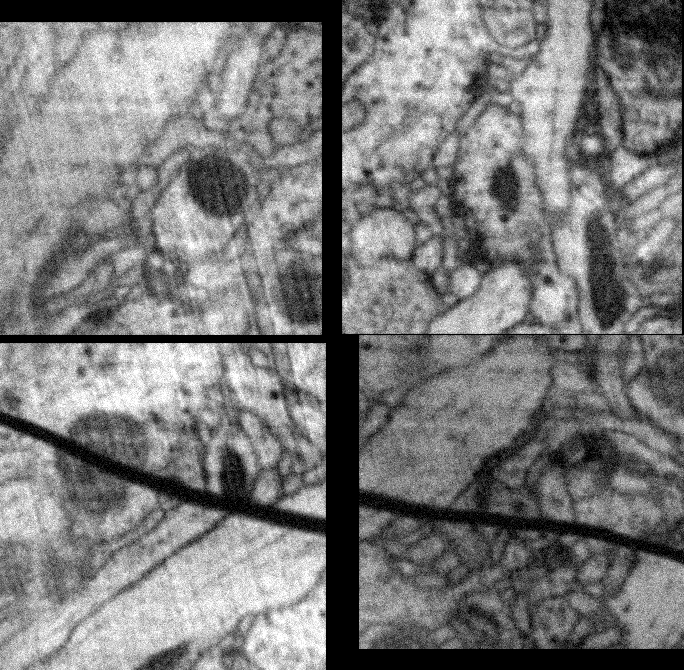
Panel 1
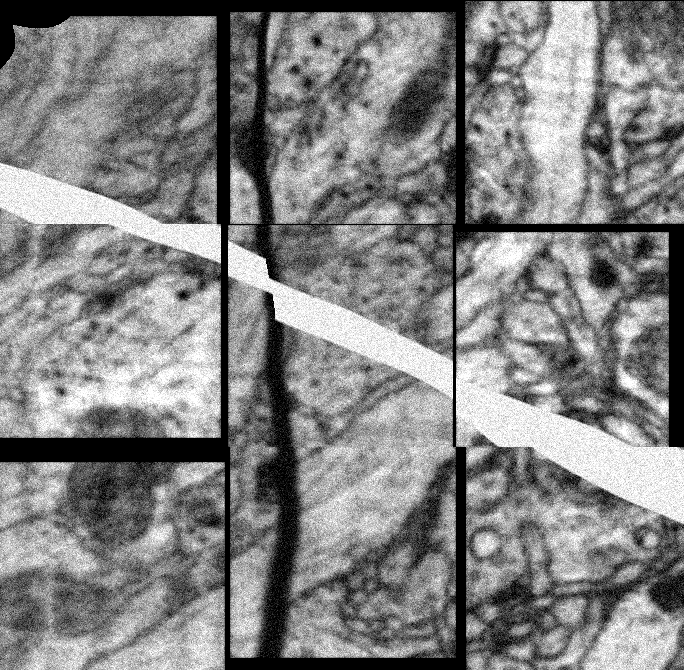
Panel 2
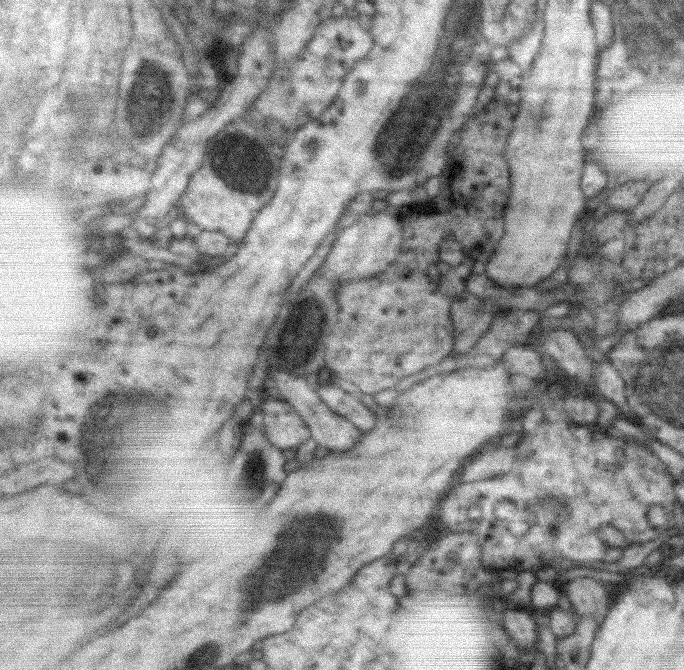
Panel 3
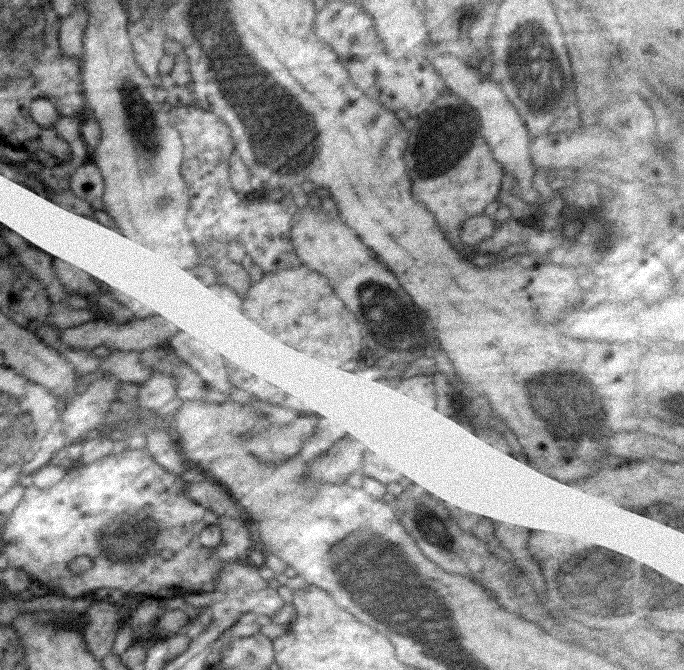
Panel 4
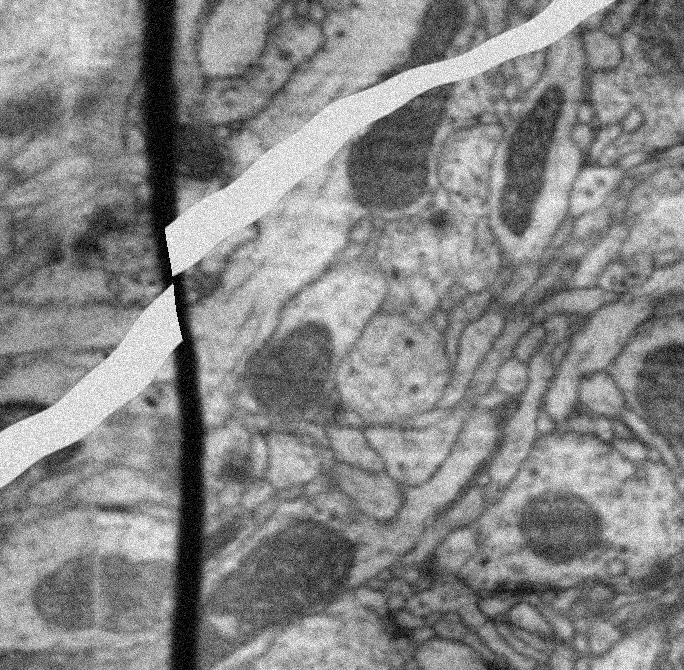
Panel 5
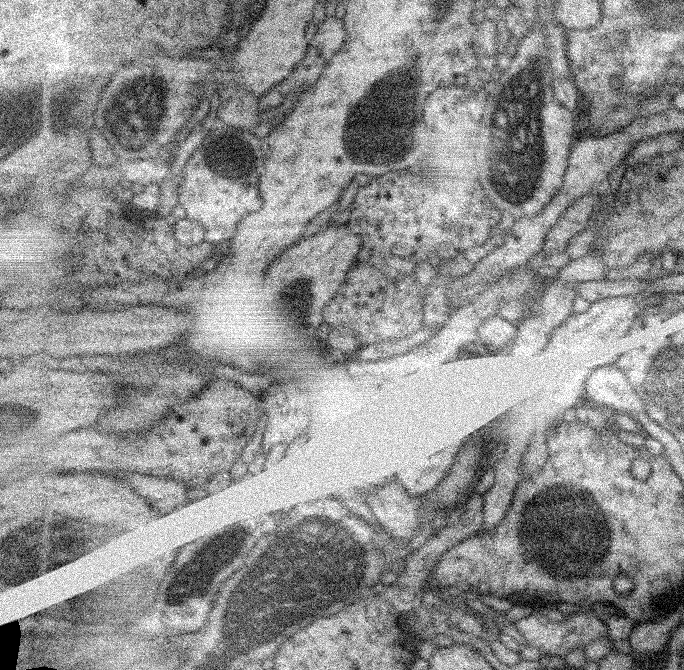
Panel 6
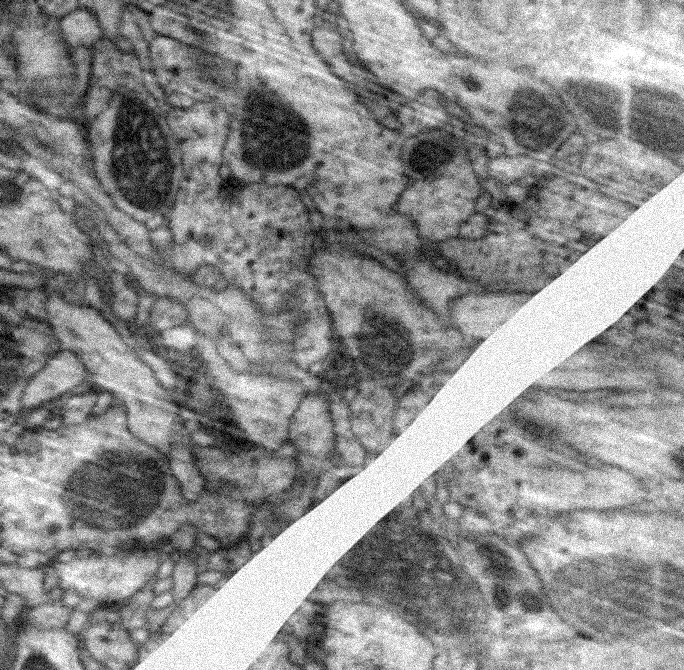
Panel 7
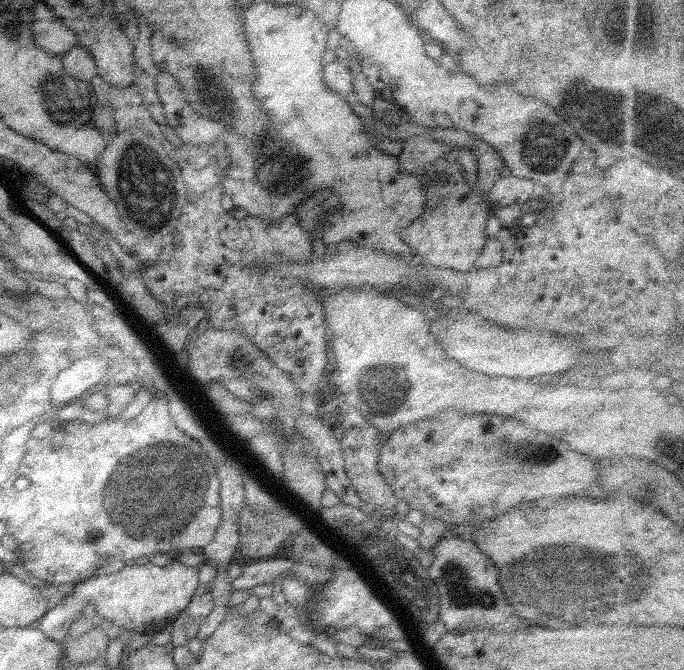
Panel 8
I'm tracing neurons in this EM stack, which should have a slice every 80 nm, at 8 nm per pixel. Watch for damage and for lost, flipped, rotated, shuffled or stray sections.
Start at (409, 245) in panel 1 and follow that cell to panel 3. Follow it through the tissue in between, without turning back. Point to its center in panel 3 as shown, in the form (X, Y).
(298, 345)

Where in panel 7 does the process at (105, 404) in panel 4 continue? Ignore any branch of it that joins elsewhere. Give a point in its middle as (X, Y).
(61, 373)

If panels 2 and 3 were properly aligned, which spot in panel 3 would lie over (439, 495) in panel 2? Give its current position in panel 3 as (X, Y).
(468, 482)

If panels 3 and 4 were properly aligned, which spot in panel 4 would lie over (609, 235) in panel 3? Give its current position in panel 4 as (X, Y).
(58, 273)

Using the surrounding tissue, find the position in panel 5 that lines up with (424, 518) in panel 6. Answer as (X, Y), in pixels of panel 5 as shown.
(414, 514)

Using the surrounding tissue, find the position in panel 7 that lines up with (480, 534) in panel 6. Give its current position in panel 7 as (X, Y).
(198, 484)

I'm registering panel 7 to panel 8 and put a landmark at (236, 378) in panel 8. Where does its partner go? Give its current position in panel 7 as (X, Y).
(249, 344)

